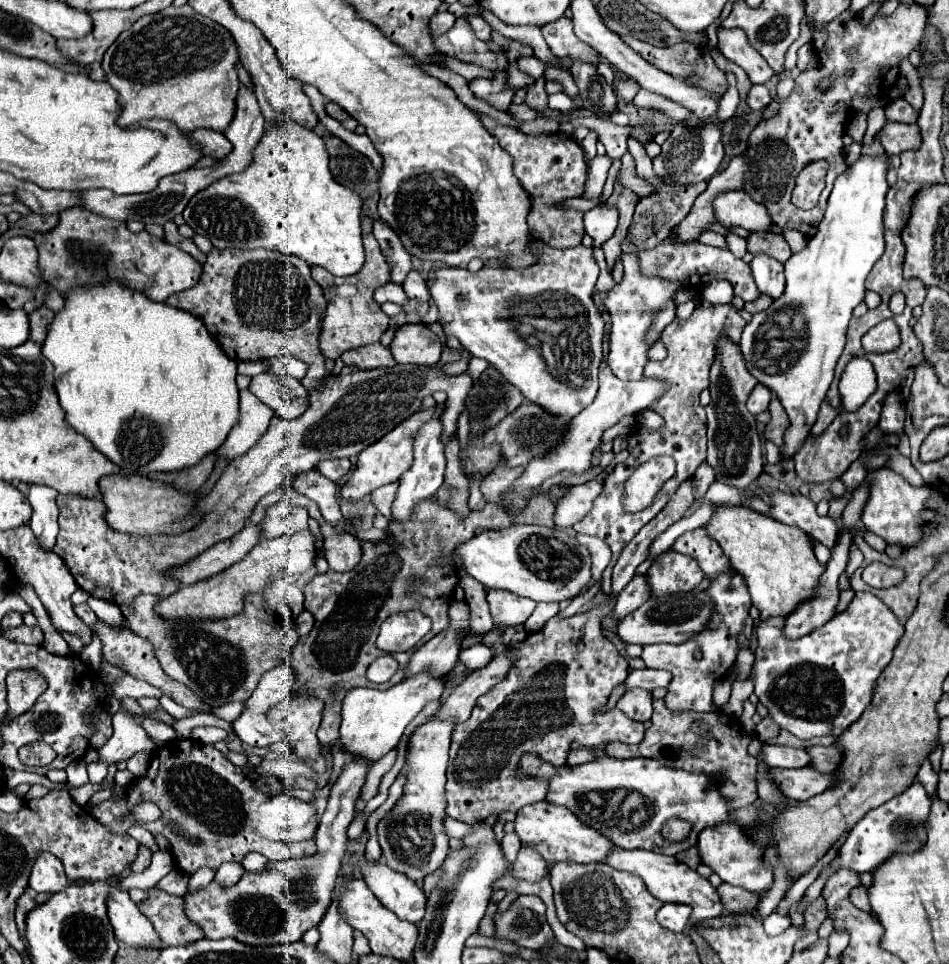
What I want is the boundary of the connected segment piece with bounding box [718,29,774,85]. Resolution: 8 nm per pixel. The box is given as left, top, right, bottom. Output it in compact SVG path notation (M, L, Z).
M720 29L718 31L718 49L722 51L722 55L726 59L740 65L754 85L768 83L774 77L774 71L764 61L764 57L760 57L760 53L756 49L752 49L744 31Z

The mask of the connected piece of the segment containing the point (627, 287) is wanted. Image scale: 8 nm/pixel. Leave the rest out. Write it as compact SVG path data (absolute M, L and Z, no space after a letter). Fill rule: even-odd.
M626 253L622 257L624 263L624 279L618 283L604 299L604 309L610 313L612 319L612 333L610 333L610 353L608 365L620 379L636 381L642 377L644 365L648 363L648 345L646 345L646 331L652 323L652 317L658 313L660 305L672 301L674 295L684 287L682 283L664 281L658 277L644 277L638 269L638 261L634 253Z

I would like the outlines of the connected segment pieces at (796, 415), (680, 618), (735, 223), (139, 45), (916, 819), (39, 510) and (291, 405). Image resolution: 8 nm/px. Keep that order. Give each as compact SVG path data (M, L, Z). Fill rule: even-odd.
M860 155L836 181L834 189L828 197L828 207L824 213L822 223L818 225L818 233L808 241L808 245L800 251L794 253L786 263L786 293L772 303L770 309L756 313L752 321L746 325L742 333L742 355L746 361L746 369L758 379L758 383L766 385L770 391L774 391L788 417L790 417L790 427L786 429L784 437L784 449L780 449L780 461L788 461L800 451L800 445L804 443L804 437L810 435L812 425L818 419L820 403L826 397L826 391L834 379L834 367L836 361L844 349L846 343L846 329L848 321L852 317L852 309L864 299L864 281L874 267L874 263L882 257L884 253L884 229L882 229L882 211L884 211L884 197L888 191L888 181L886 181L886 171L890 169L890 155ZM784 307L798 309L800 315L804 317L806 325L806 337L786 337L786 339L762 339L762 331L768 331L768 317L772 317L776 311L782 311Z
M674 593L664 597L652 597L632 613L628 613L624 619L616 625L616 635L624 643L636 643L636 645L652 645L652 643L682 643L696 633L710 621L712 617L712 601L710 597L702 593Z
M728 191L720 193L712 201L712 209L722 227L744 227L748 231L768 231L772 227L772 219L764 205L752 201L746 191Z
M168 7L156 15L140 17L132 29L124 31L116 43L104 55L102 69L106 81L118 91L120 117L118 125L130 127L142 119L158 117L176 121L178 129L192 133L200 127L210 127L216 131L228 129L232 123L232 113L236 113L236 93L240 89L236 65L240 61L234 37L218 25L216 21L196 13L192 7Z
M912 783L902 795L898 795L898 797L886 801L884 805L880 805L878 809L872 809L870 813L866 813L866 817L860 819L852 827L846 843L834 855L830 867L826 867L820 873L820 877L814 881L814 885L808 887L808 891L804 893L804 901L810 903L820 897L820 891L834 869L852 869L858 873L870 873L872 869L878 869L890 855L914 853L914 849L922 849L924 841L928 837L926 835L926 819L930 813L930 807L932 807L932 797L926 795L926 791L920 783Z
M32 485L28 501L34 509L30 529L34 537L38 539L38 545L42 549L52 551L56 545L56 535L58 535L58 507L56 507L56 491L44 485Z
M260 373L252 377L248 389L282 419L296 419L308 409L308 391L294 377L290 377L290 387L286 387L280 383L280 377Z

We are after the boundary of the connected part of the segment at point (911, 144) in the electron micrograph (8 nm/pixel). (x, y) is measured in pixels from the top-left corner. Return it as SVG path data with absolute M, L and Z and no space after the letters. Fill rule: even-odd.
M886 123L884 129L878 133L882 147L890 155L900 155L902 151L920 149L920 127L906 125L906 123Z

